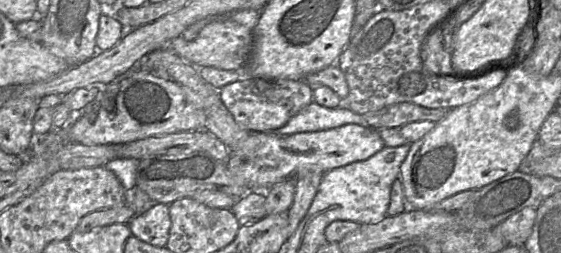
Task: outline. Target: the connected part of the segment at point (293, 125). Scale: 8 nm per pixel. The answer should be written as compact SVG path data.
M313 101L279 129L261 132L289 135L302 132L324 131L347 124L370 127L363 115L351 111L344 104L336 108L328 108Z

